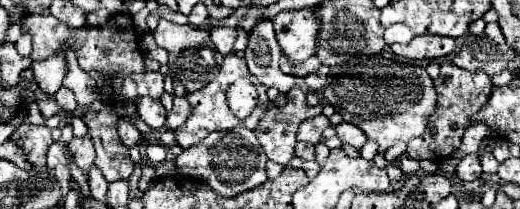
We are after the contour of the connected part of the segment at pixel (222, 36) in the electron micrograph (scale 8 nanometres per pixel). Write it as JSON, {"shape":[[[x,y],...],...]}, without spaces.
{"shape":[[[213,27],[213,29],[209,31],[209,35],[211,35],[211,41],[213,41],[215,49],[217,49],[221,55],[231,53],[233,43],[235,43],[235,39],[237,39],[237,31],[235,31],[233,27]]]}

